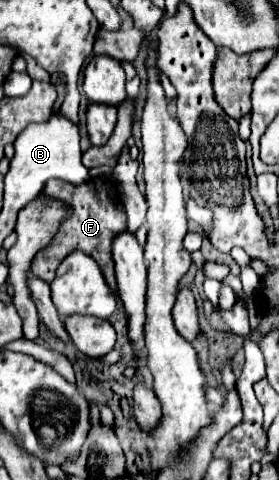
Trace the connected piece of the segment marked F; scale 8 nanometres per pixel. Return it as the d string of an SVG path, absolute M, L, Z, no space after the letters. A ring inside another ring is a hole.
M104 176L104 178L92 178L80 186L72 186L64 180L48 180L44 190L42 190L44 196L48 198L54 198L54 200L60 200L64 202L66 206L70 206L70 214L62 220L60 224L60 230L56 232L52 244L48 244L46 248L42 248L34 260L32 260L32 266L30 270L38 276L38 278L44 278L46 282L52 282L52 278L56 276L56 268L60 266L60 262L74 250L82 250L84 254L92 256L96 260L96 264L100 266L108 286L114 290L116 298L118 298L118 288L116 288L116 278L114 278L114 262L112 262L112 252L110 252L110 246L112 246L112 238L127 230L127 219L118 218L118 212L124 212L120 206L114 206L110 202L110 198L116 194L116 182L110 178L110 176Z

